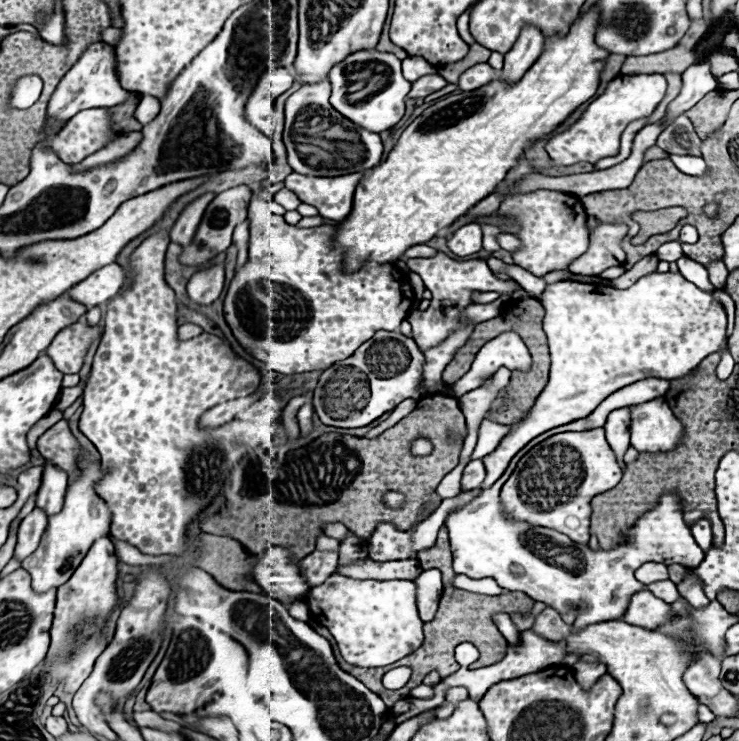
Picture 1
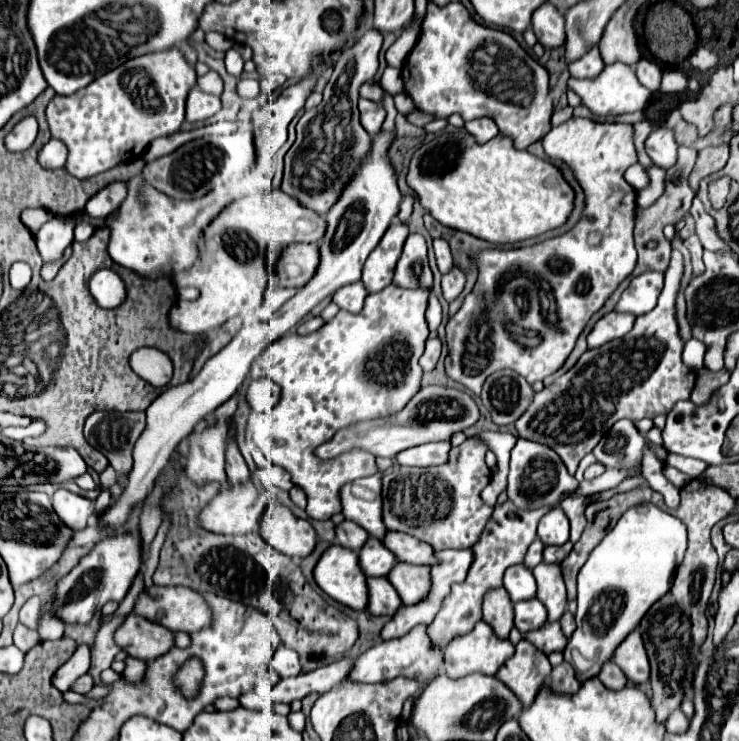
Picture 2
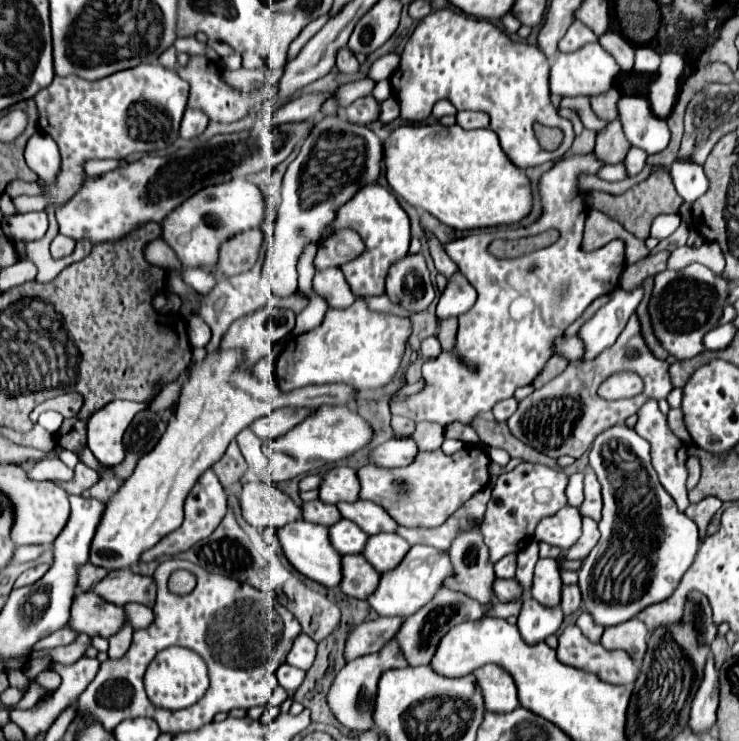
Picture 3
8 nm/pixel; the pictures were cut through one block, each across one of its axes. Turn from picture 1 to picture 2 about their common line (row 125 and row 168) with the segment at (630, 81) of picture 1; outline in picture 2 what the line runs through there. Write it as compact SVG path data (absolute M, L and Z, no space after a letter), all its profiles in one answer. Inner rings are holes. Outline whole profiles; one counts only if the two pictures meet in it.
M572 116L560 126L554 126L542 140L544 152L550 158L558 158L566 162L572 170L580 186L586 194L586 210L582 220L568 232L556 238L548 238L528 248L518 250L482 250L476 254L478 258L478 282L474 290L464 298L462 308L448 320L446 324L446 340L448 340L448 358L446 358L446 374L464 384L474 394L480 394L484 380L496 370L516 370L530 384L536 380L544 380L562 368L566 358L570 356L576 338L596 314L612 292L620 286L624 278L628 278L636 264L636 248L634 248L634 212L636 212L636 190L624 180L624 170L632 164L638 164L636 148L632 142L634 128L630 124L600 124L590 118ZM592 232L600 232L600 244L590 240Z

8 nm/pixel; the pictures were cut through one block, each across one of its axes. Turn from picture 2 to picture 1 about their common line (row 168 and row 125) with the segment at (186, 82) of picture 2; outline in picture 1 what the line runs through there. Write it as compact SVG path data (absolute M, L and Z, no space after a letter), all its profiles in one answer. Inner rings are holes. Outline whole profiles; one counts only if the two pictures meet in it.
M90 108L70 118L50 140L50 148L62 162L78 164L112 138L114 132L110 130L110 114L104 108Z

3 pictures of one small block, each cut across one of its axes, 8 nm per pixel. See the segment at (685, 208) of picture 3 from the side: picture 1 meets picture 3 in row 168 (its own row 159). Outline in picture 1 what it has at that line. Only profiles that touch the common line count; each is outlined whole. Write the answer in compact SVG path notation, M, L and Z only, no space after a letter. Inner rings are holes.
M670 154L670 160L676 164L676 168L688 176L704 176L708 166L700 156L678 156Z

